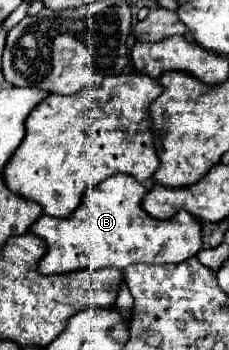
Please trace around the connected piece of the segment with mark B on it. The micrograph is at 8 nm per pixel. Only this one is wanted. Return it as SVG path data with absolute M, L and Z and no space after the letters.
M115 174L101 184L93 186L87 190L87 196L79 204L79 208L65 220L61 218L51 218L51 216L41 216L33 226L31 232L37 234L47 242L47 254L43 256L39 264L41 274L67 274L75 272L81 268L109 268L115 266L119 270L127 268L129 264L145 262L145 264L179 264L185 262L187 258L195 256L201 250L201 224L197 218L191 218L187 212L175 214L171 220L157 220L151 218L143 208L141 200L147 194L147 188L141 182L135 182L135 178L125 176L125 174Z

